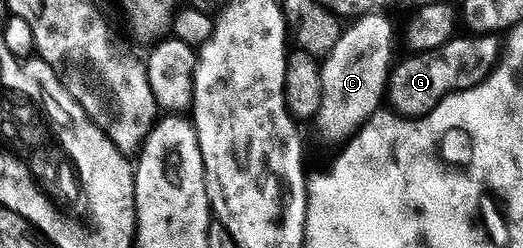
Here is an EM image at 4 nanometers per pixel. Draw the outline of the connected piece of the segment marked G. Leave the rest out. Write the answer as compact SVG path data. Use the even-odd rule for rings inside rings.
M458 34L452 40L448 40L443 46L431 49L430 52L413 52L406 60L398 59L389 74L389 86L387 89L388 103L393 103L405 118L421 116L424 112L430 112L434 106L452 92L462 92L473 88L476 84L483 82L492 74L493 68L502 58L503 44L493 34Z

